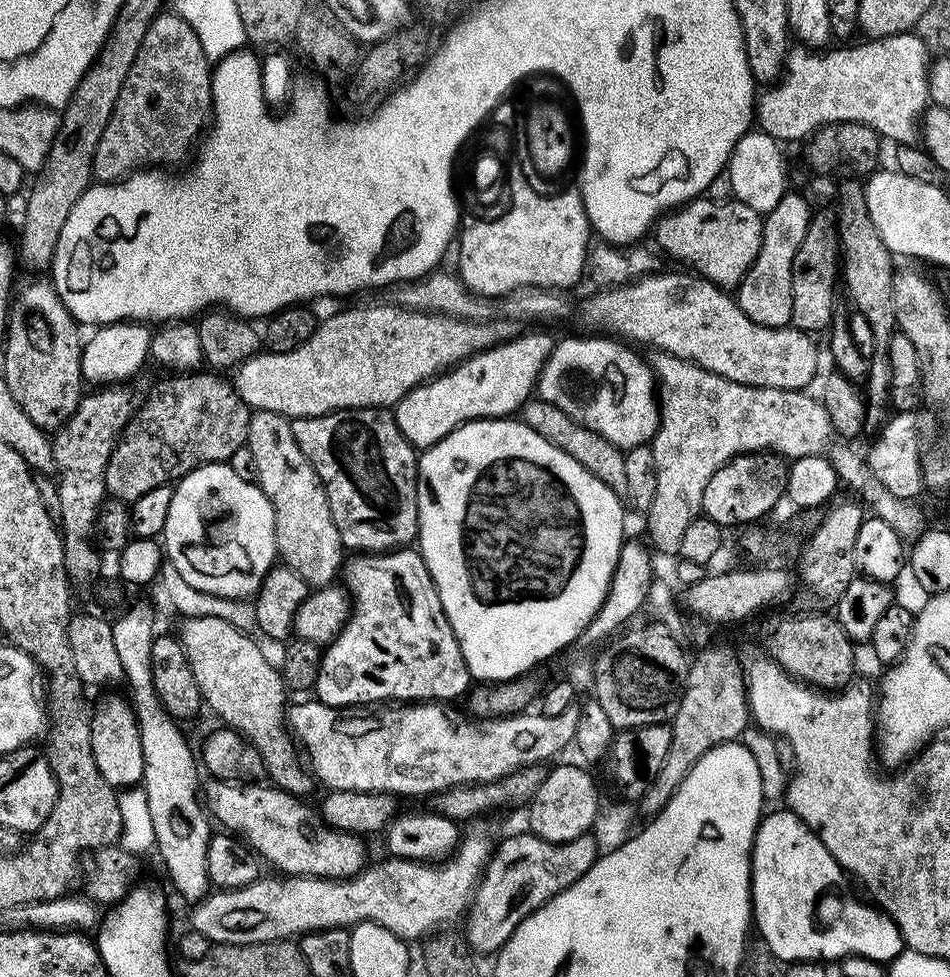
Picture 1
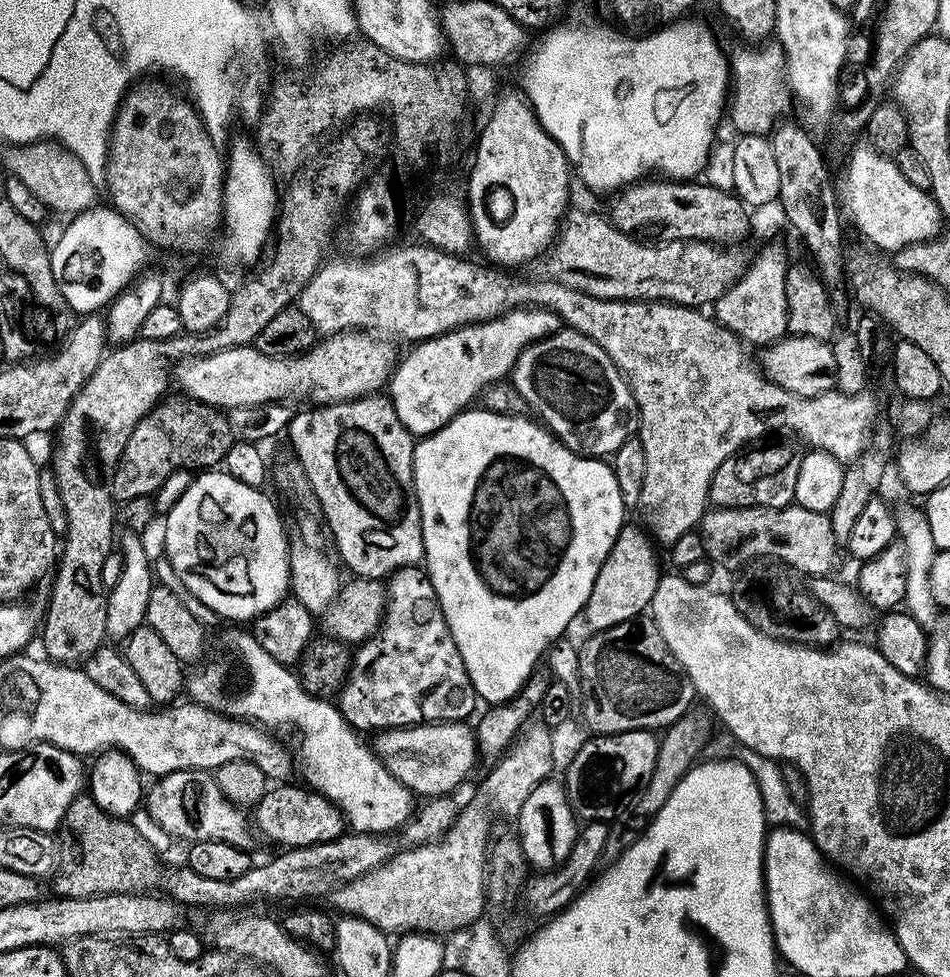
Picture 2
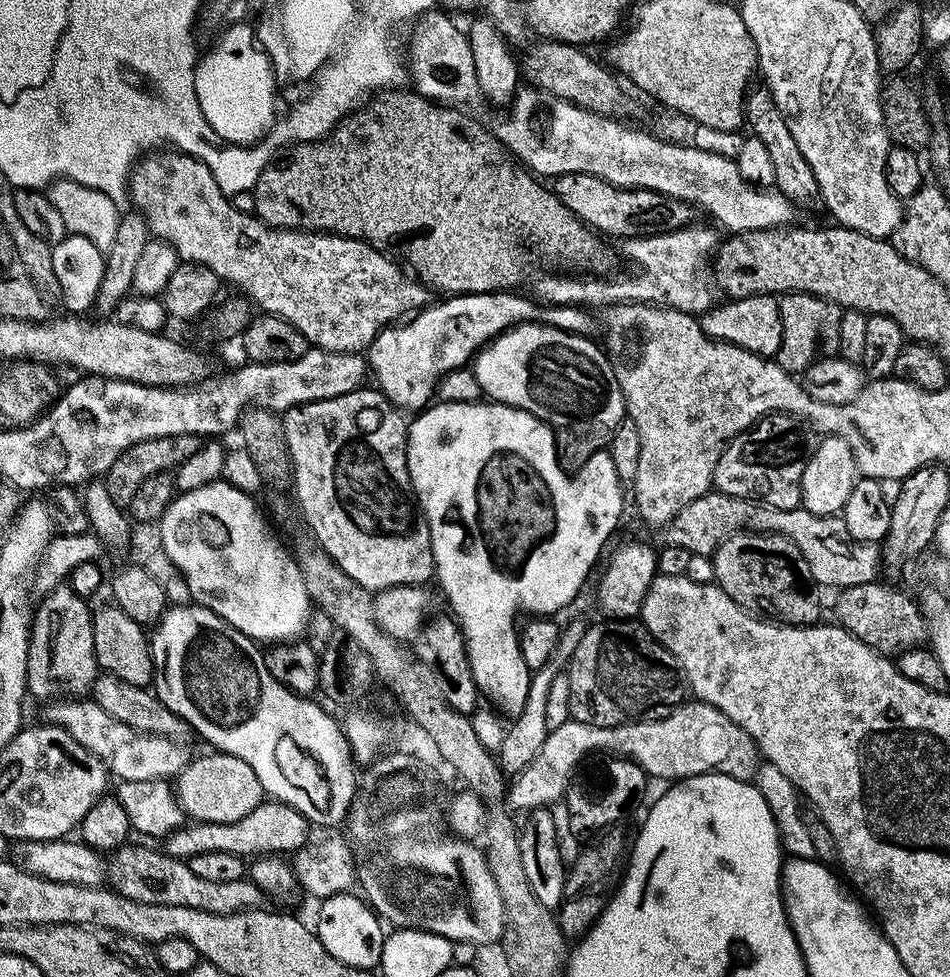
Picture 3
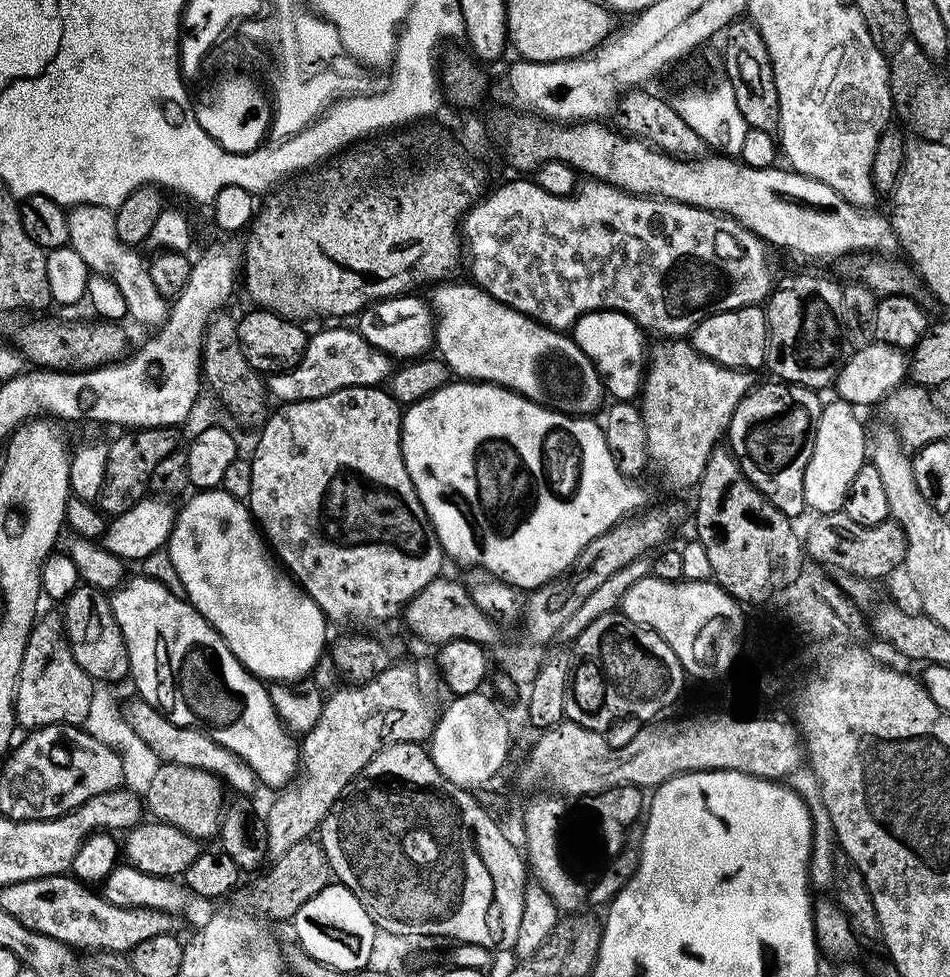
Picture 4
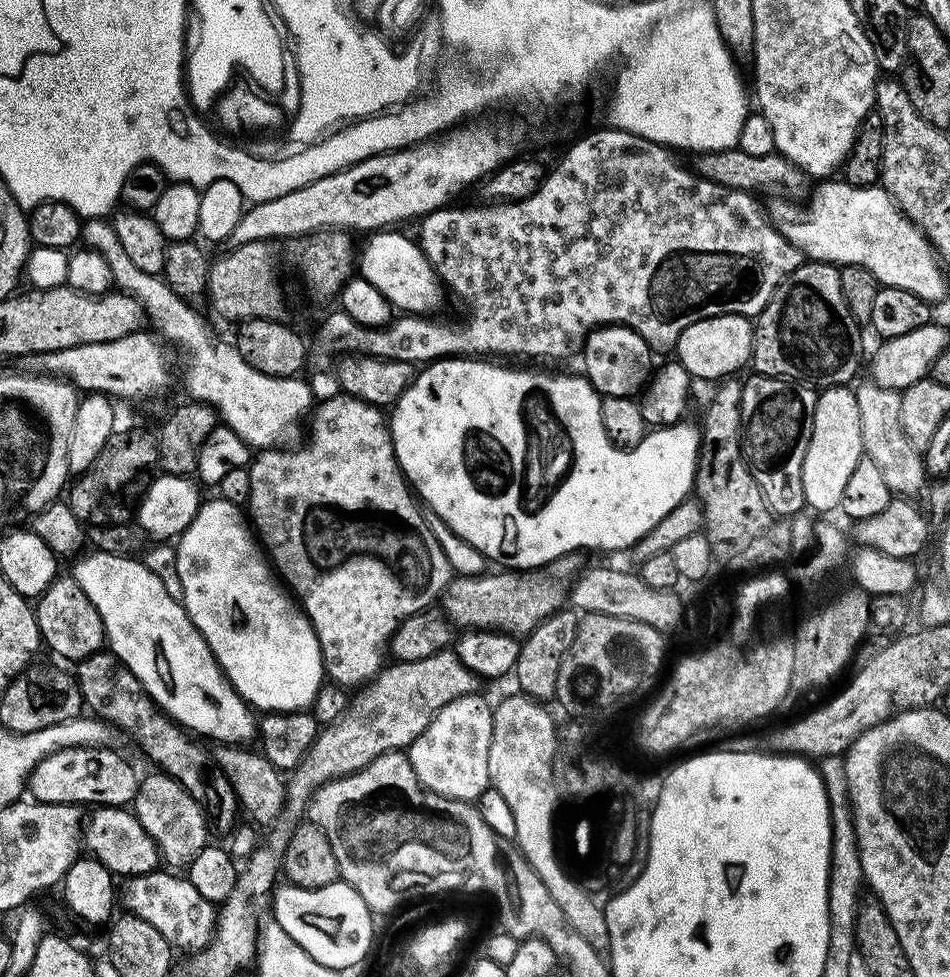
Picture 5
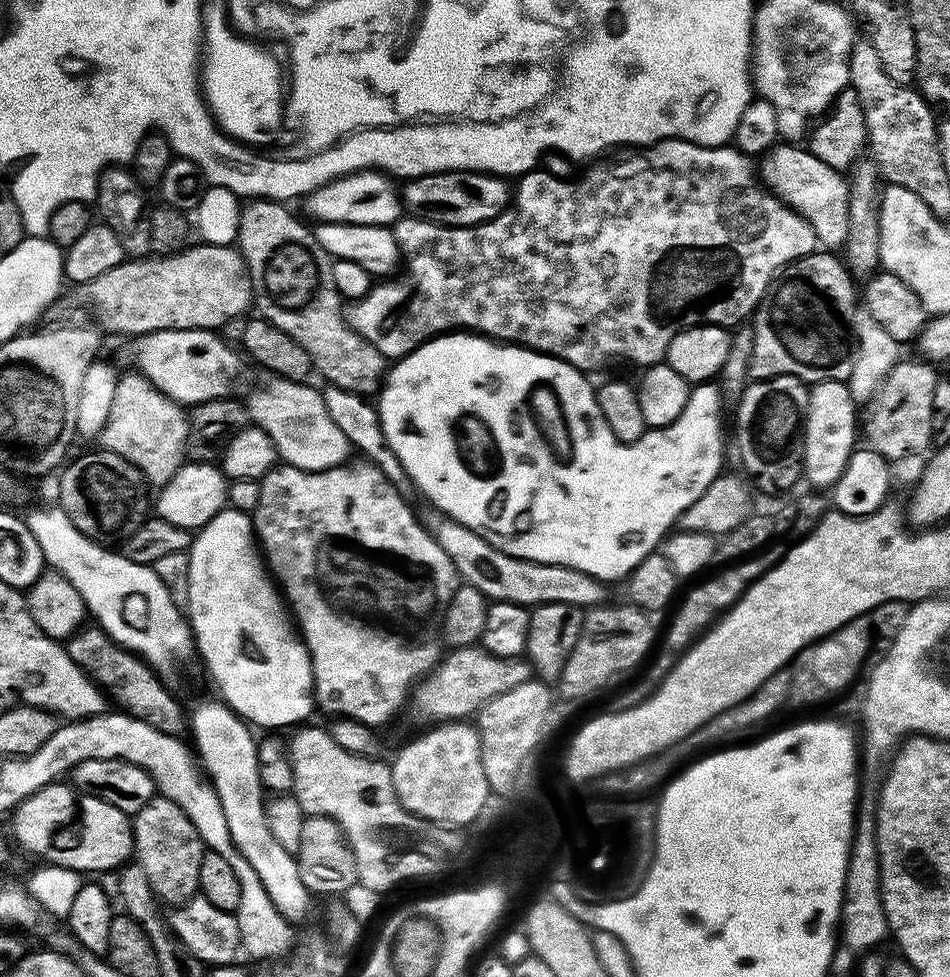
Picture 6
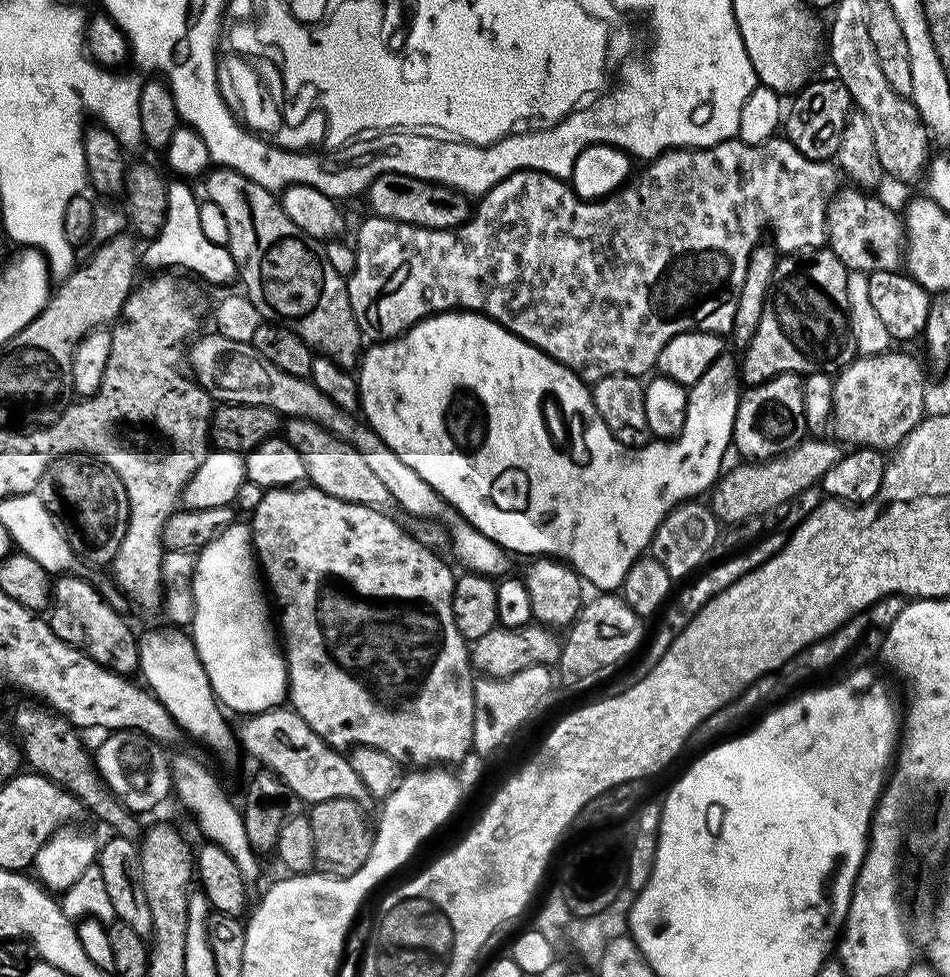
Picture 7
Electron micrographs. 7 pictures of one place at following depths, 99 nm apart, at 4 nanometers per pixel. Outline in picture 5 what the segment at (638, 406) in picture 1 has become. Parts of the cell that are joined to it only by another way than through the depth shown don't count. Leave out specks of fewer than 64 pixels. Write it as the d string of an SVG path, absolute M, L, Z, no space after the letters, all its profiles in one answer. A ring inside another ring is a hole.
M377 230L367 237L364 245L358 248L358 272L374 290L378 290L393 309L404 314L432 314L436 307L443 302L446 297L446 289L441 277L436 275L436 268L426 258L426 254L421 250L419 243L408 236L403 236L400 230Z

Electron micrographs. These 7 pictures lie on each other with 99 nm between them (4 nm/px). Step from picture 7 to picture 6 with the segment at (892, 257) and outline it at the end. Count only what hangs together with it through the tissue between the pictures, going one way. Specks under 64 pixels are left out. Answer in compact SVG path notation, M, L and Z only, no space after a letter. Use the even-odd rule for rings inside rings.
M788 142L773 147L766 159L758 166L761 183L807 221L823 249L843 249L849 238L849 181L845 175L813 156L808 149Z

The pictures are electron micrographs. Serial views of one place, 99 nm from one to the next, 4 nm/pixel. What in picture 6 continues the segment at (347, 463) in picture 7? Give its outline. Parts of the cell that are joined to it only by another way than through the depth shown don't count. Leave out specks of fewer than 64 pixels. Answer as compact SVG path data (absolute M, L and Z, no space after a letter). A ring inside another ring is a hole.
M273 379L266 389L254 393L248 401L249 419L266 430L274 442L277 457L287 466L304 472L324 472L341 467L352 452L352 445L334 424L321 391L311 384Z

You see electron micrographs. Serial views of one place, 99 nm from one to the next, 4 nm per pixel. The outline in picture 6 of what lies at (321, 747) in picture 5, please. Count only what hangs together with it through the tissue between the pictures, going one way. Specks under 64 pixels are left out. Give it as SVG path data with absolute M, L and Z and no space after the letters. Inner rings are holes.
M483 646L454 648L447 654L449 656L445 660L441 659L410 693L411 703L416 703L417 714L425 716L431 722L463 721L478 713L491 699L506 694L516 686L522 686L534 676L531 663L527 659L495 656Z

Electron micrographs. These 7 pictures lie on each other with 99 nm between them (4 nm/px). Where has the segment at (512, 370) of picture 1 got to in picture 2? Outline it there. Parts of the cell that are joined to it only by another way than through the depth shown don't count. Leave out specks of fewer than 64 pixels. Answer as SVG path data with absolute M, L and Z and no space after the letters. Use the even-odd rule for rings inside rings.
M514 308L503 316L496 316L481 324L467 324L464 328L456 328L432 340L421 340L413 343L408 353L399 357L390 381L390 399L398 418L402 418L402 426L412 433L413 437L423 438L442 430L459 412L465 411L468 404L477 399L484 389L492 384L499 384L511 377L512 368L518 362L524 348L529 348L535 340L544 340L561 331L562 325L558 314L545 308Z

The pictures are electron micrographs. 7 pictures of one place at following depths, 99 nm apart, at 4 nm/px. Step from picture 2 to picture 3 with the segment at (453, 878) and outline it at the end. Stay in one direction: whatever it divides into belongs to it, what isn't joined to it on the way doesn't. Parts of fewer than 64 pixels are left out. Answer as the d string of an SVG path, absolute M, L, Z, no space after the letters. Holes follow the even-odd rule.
M564 624L560 637L557 638L557 648L549 656L549 660L540 669L533 671L528 678L528 693L526 694L526 706L520 716L511 721L510 727L505 731L504 741L498 751L498 761L500 767L508 774L517 774L538 754L539 748L548 736L550 729L546 726L546 694L550 694L550 682L565 671L566 665L578 650L578 642L582 642L585 625Z

